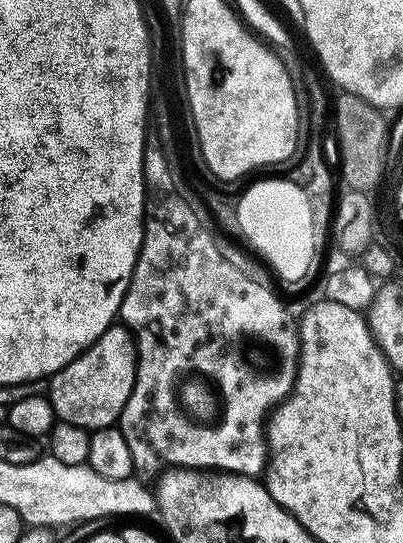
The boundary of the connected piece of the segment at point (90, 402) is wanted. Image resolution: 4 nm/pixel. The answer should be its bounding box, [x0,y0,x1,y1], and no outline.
[49,322,139,430]

